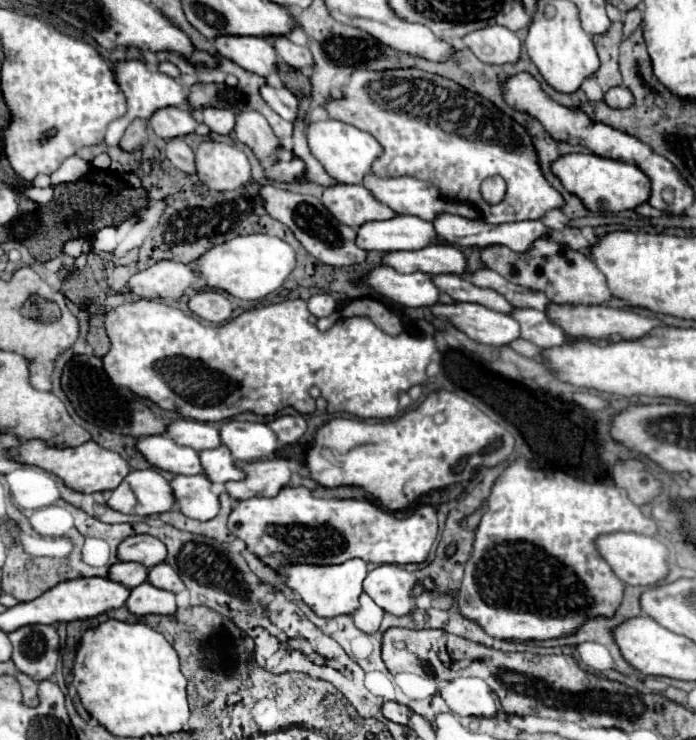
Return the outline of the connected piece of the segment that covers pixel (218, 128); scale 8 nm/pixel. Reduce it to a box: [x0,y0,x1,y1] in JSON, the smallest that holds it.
[201,108,235,134]

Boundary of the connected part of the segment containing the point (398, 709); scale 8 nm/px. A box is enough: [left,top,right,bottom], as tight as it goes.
[383,700,409,724]

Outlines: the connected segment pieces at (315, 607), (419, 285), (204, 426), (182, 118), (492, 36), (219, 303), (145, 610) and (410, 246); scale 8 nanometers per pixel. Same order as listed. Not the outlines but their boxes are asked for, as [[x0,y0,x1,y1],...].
[[265,556,369,618],[367,266,441,308],[167,420,221,450],[149,108,199,140],[463,26,521,64],[189,290,233,322],[127,582,177,616],[357,216,447,252]]

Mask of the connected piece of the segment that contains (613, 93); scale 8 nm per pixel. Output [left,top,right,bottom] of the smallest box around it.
[603,88,633,108]

